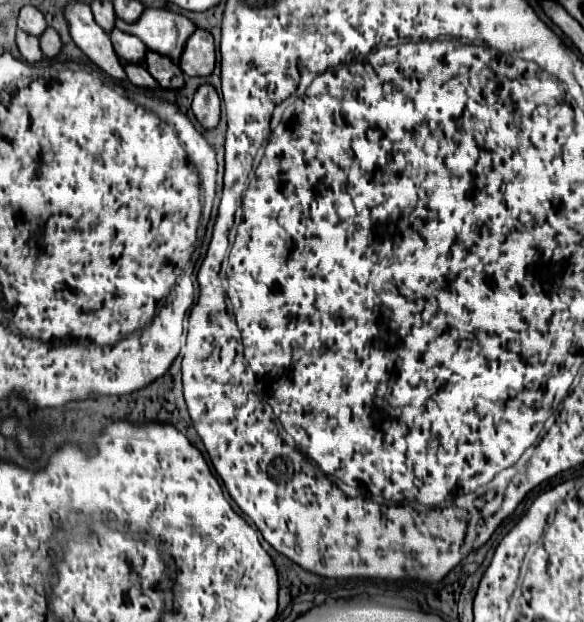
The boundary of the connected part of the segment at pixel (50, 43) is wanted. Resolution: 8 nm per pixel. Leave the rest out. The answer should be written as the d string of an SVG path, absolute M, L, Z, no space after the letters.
M47 26L47 30L39 36L39 44L41 44L41 50L47 58L53 58L59 54L61 50L61 40L59 40L59 34L55 32L55 28Z

